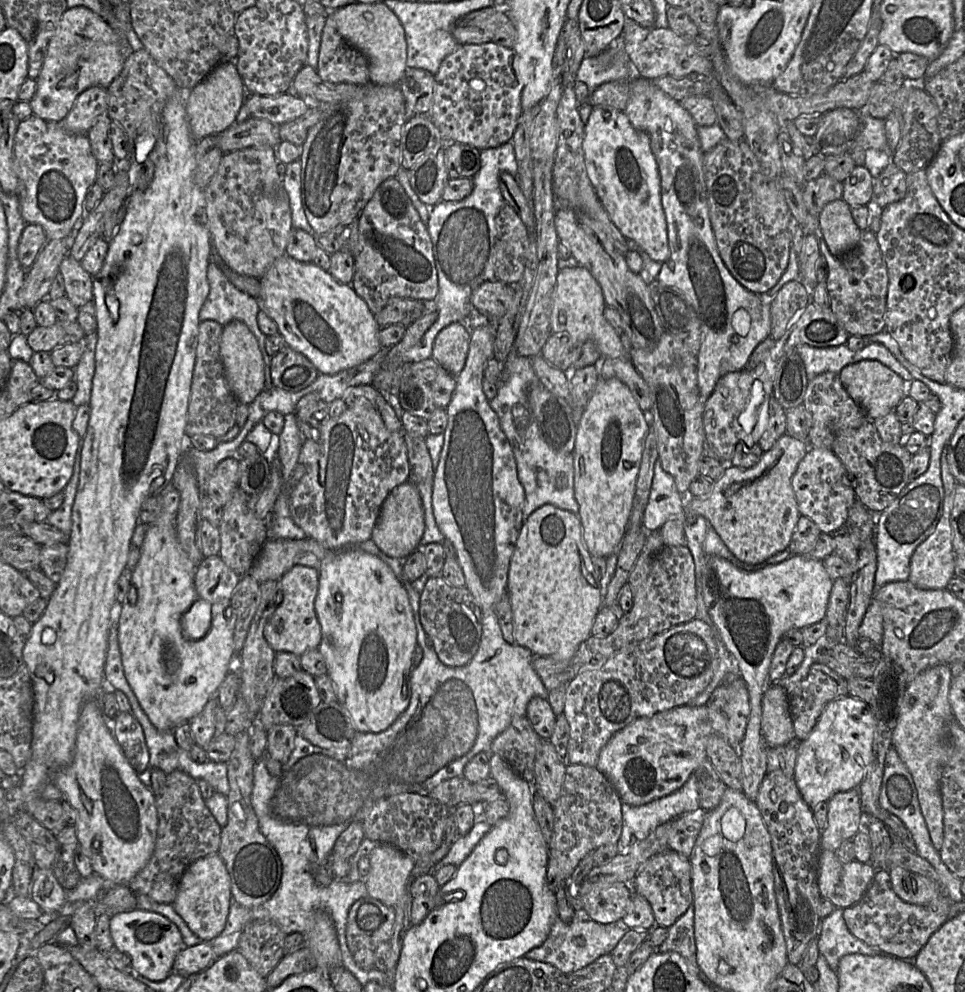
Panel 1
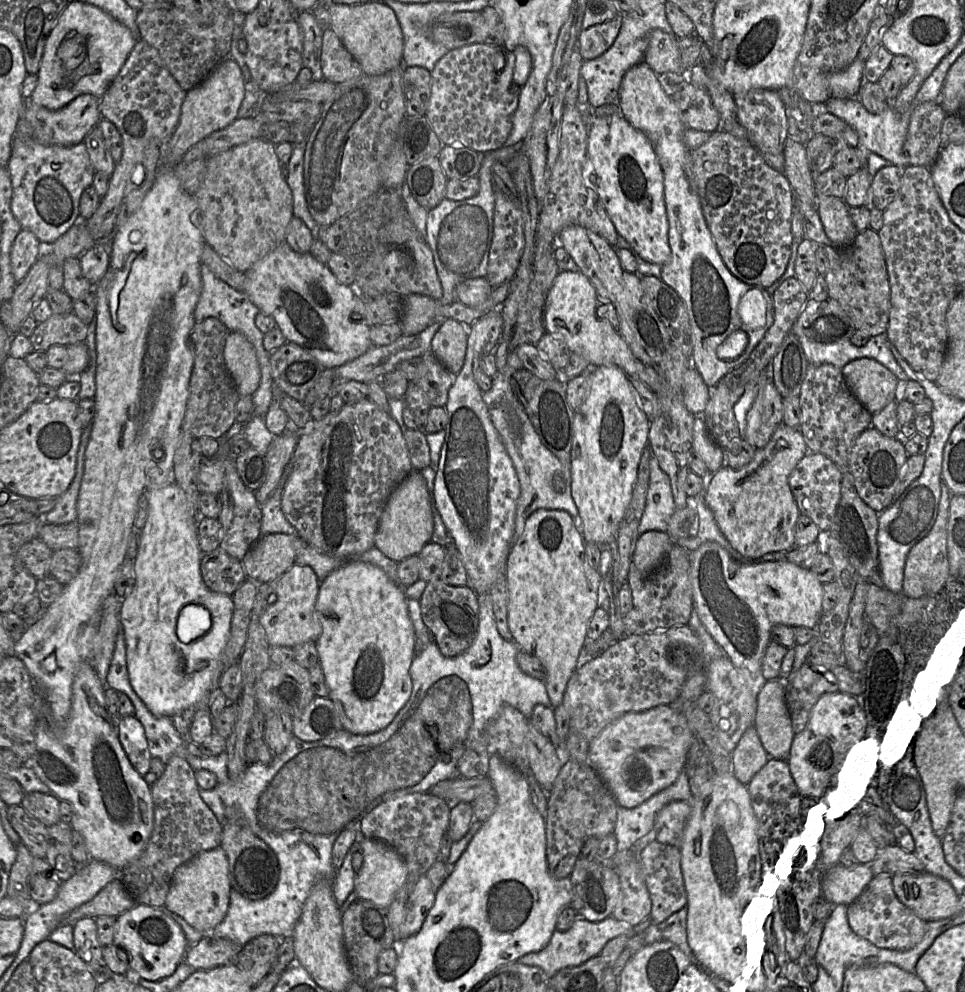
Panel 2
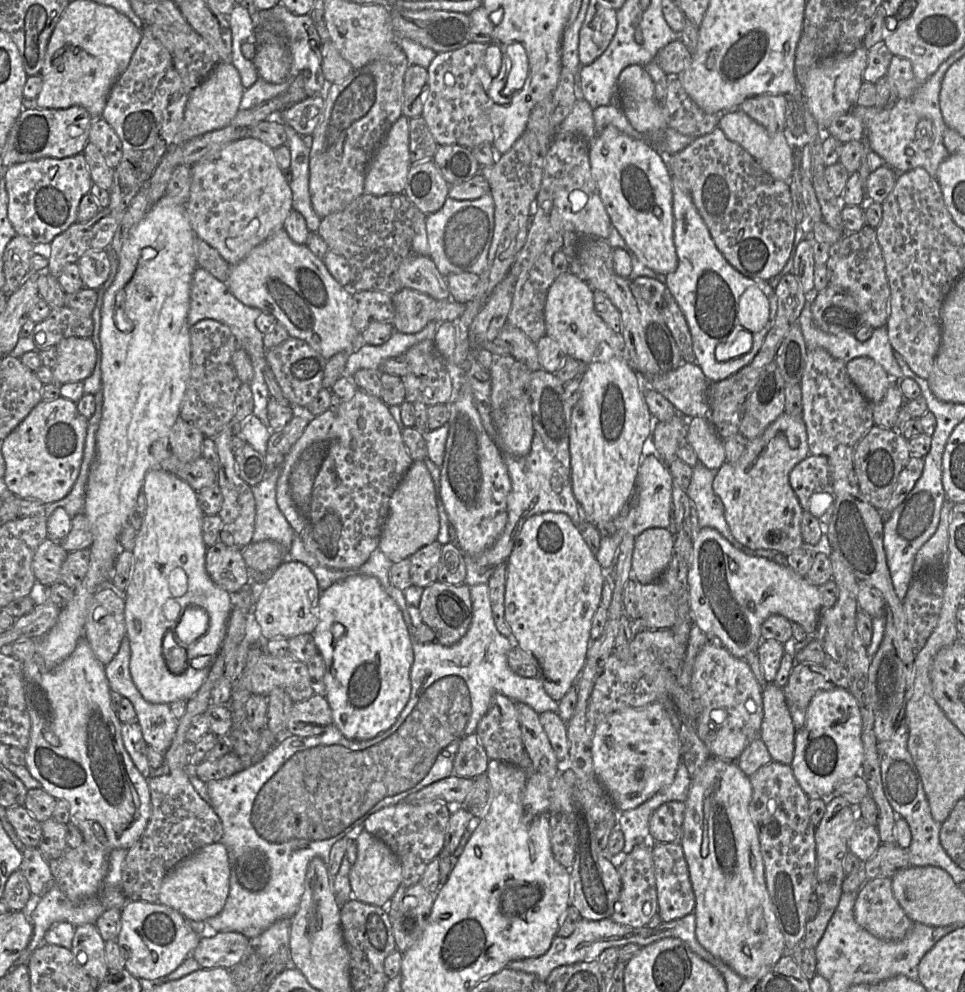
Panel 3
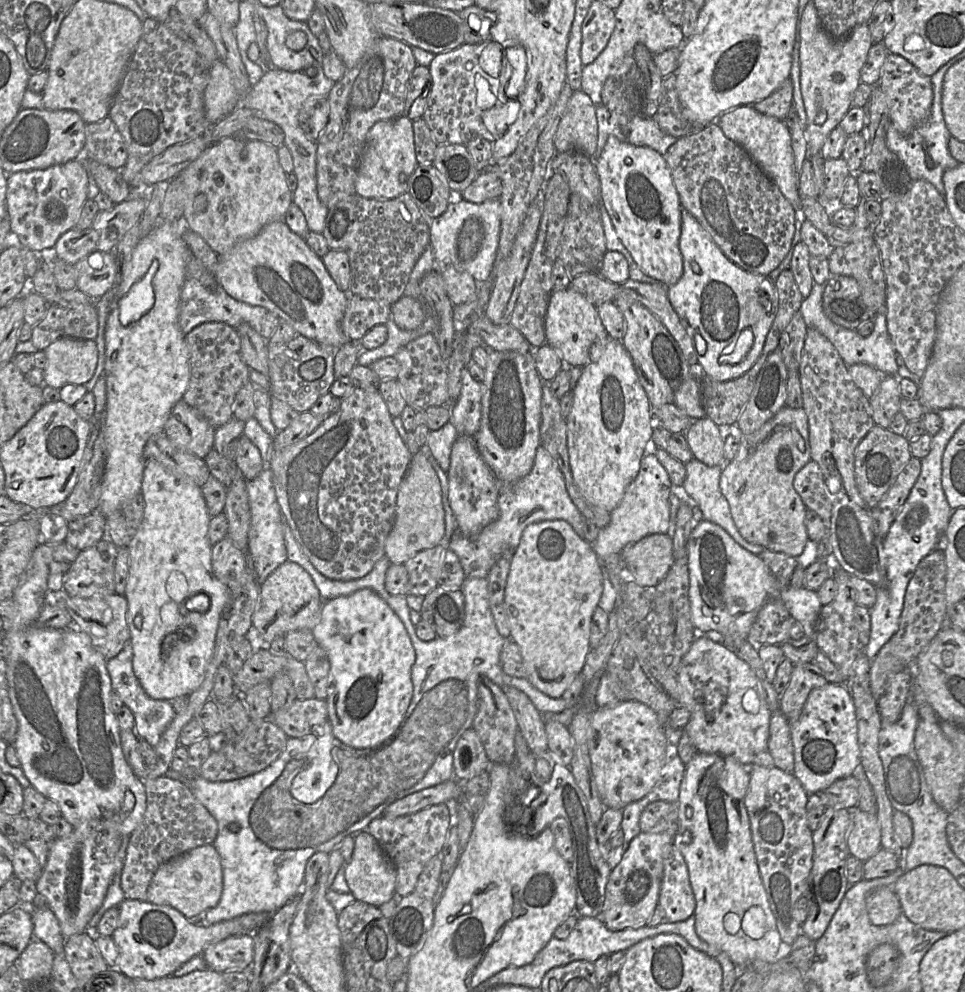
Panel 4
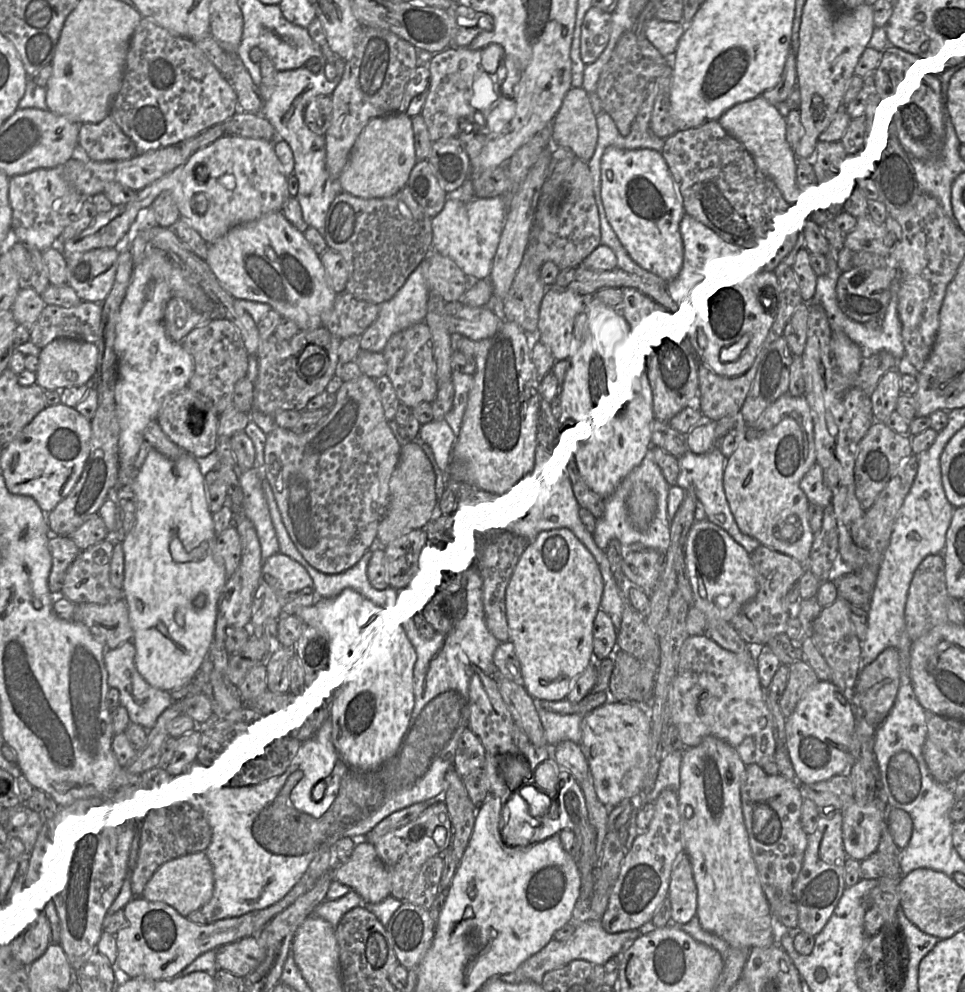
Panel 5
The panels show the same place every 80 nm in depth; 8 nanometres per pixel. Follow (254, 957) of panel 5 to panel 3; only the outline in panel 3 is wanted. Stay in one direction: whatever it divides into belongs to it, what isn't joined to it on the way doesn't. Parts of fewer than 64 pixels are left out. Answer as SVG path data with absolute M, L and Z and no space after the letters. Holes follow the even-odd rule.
M218 932L202 937L191 953L201 968L230 970L251 951L251 941L237 932Z

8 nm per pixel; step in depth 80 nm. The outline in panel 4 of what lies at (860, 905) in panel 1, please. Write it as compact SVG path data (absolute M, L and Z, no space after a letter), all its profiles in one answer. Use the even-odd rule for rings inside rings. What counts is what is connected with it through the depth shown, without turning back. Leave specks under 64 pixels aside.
M883 887L870 894L866 899L866 908L874 926L890 925L903 913L892 887Z

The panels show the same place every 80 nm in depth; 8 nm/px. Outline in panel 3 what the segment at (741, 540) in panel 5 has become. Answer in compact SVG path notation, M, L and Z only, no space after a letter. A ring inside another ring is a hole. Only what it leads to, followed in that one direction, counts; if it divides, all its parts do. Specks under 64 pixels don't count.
M701 463L692 468L692 479L685 491L698 514L698 527L717 530L734 548L752 557L773 559L780 554L771 550L753 550L739 543L732 535L724 517L721 500L713 491L713 480L717 470L709 470Z

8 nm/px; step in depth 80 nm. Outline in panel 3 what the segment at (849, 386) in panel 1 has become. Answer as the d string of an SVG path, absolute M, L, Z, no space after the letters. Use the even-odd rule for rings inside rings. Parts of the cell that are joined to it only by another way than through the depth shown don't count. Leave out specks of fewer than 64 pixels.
M866 356L852 359L846 370L863 396L871 403L879 403L885 396L892 378L874 359Z

